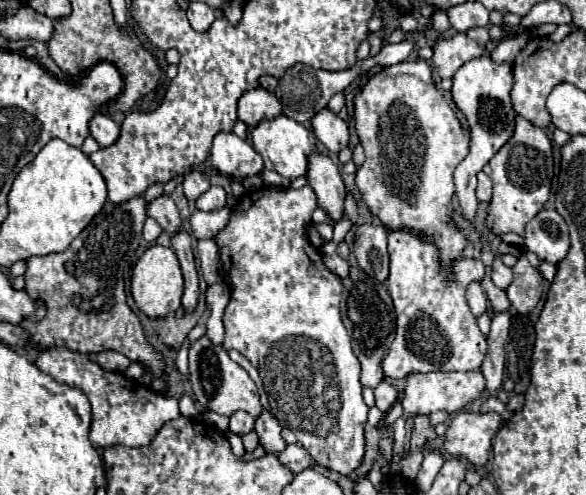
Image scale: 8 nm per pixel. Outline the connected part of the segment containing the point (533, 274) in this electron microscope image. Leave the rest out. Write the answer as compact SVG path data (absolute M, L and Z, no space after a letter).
M524 255L518 257L512 271L514 271L514 281L506 289L506 295L508 295L510 303L512 303L512 307L520 315L528 315L536 307L536 303L540 301L542 275L538 273L536 267L532 267L528 263L528 259Z

